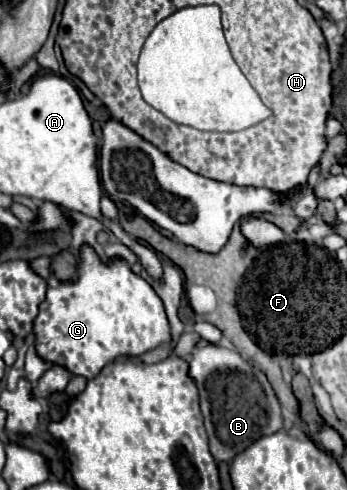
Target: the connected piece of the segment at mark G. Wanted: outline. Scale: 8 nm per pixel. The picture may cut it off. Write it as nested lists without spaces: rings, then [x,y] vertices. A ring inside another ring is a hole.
[[[89,246],[81,250],[79,278],[47,290],[33,330],[37,336],[37,354],[43,360],[65,366],[71,374],[85,376],[87,380],[95,378],[105,364],[121,356],[137,358],[171,342],[163,302],[153,288],[133,274],[127,262],[115,260],[113,264],[105,264]]]

